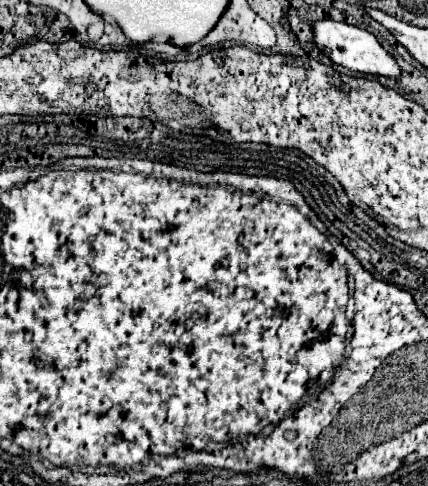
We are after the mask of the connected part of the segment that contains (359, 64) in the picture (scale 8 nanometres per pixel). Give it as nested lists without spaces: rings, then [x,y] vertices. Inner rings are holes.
[[[318,20],[312,24],[312,34],[314,34],[314,42],[320,48],[320,52],[338,66],[344,66],[360,74],[378,74],[378,76],[390,76],[390,78],[400,76],[400,68],[396,60],[380,46],[376,36],[372,36],[370,32],[362,28],[350,26],[346,22],[336,22],[336,20]]]

